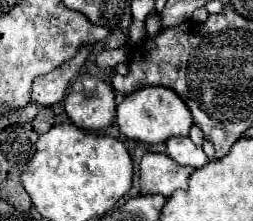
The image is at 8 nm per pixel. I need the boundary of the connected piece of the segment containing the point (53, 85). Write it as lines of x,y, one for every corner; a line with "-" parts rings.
84,45
80,47
78,57
72,57
64,65
56,67
52,73
36,77
36,81
32,83
32,97
30,97
32,103
40,103
40,105
60,103
64,99
66,87
84,65
88,55
90,55
90,45

